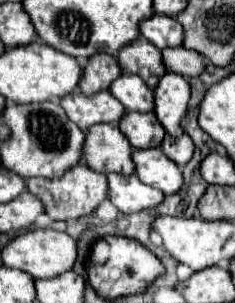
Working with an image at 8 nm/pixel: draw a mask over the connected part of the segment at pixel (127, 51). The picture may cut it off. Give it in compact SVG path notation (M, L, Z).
M139 36L133 44L127 44L119 52L121 70L127 74L137 74L145 80L145 84L155 90L155 84L165 76L165 64L161 50L157 50L147 38Z

